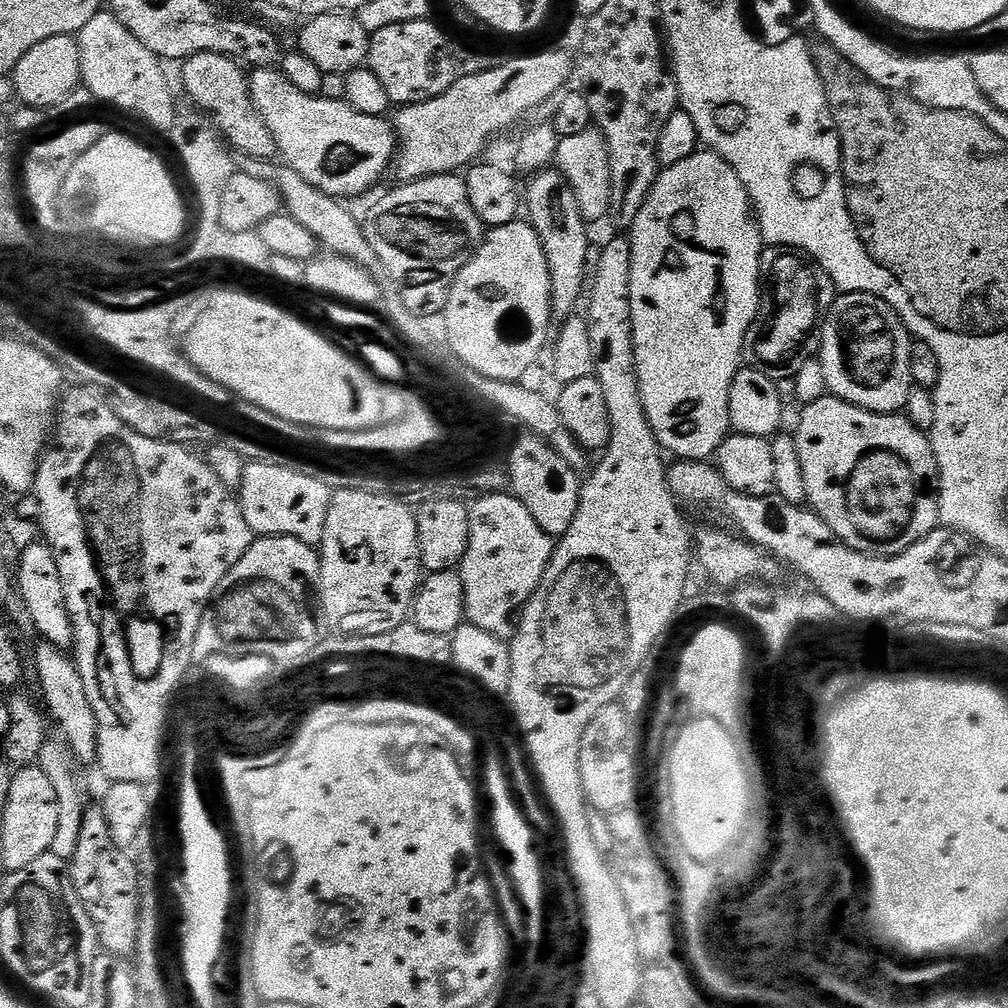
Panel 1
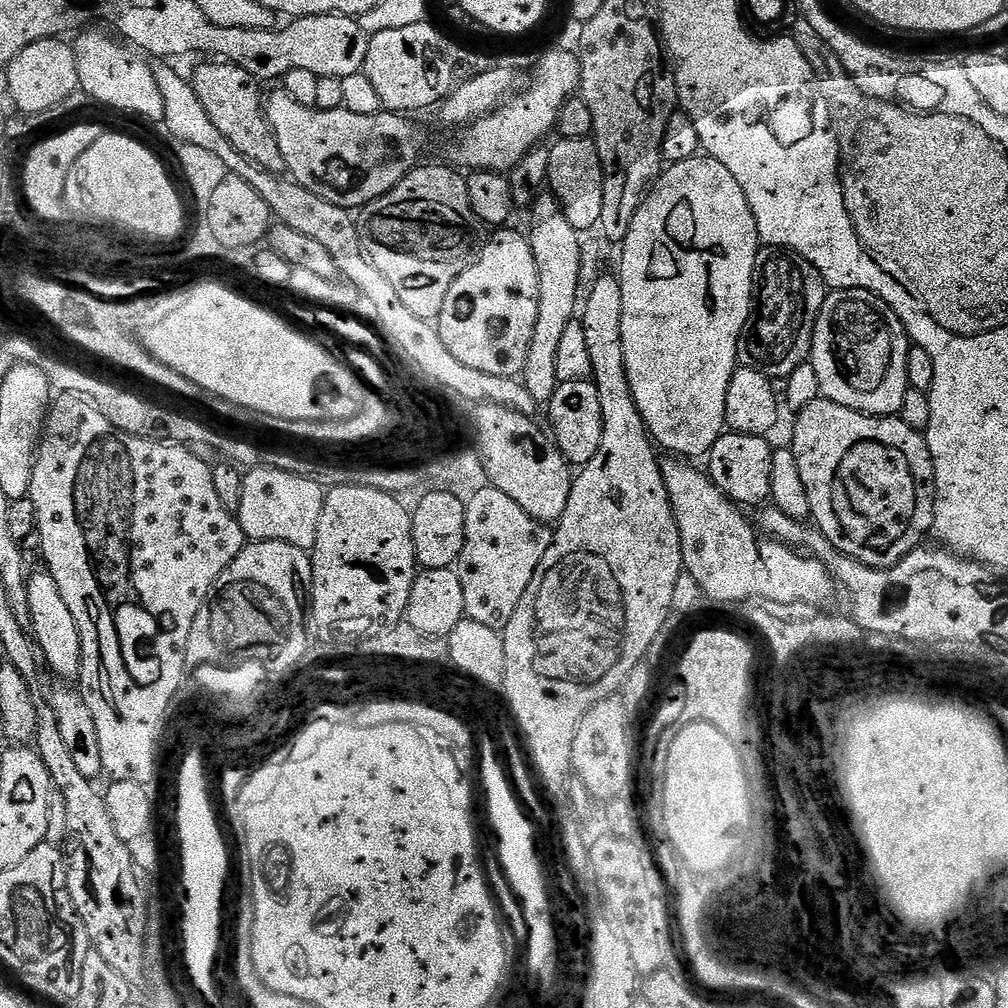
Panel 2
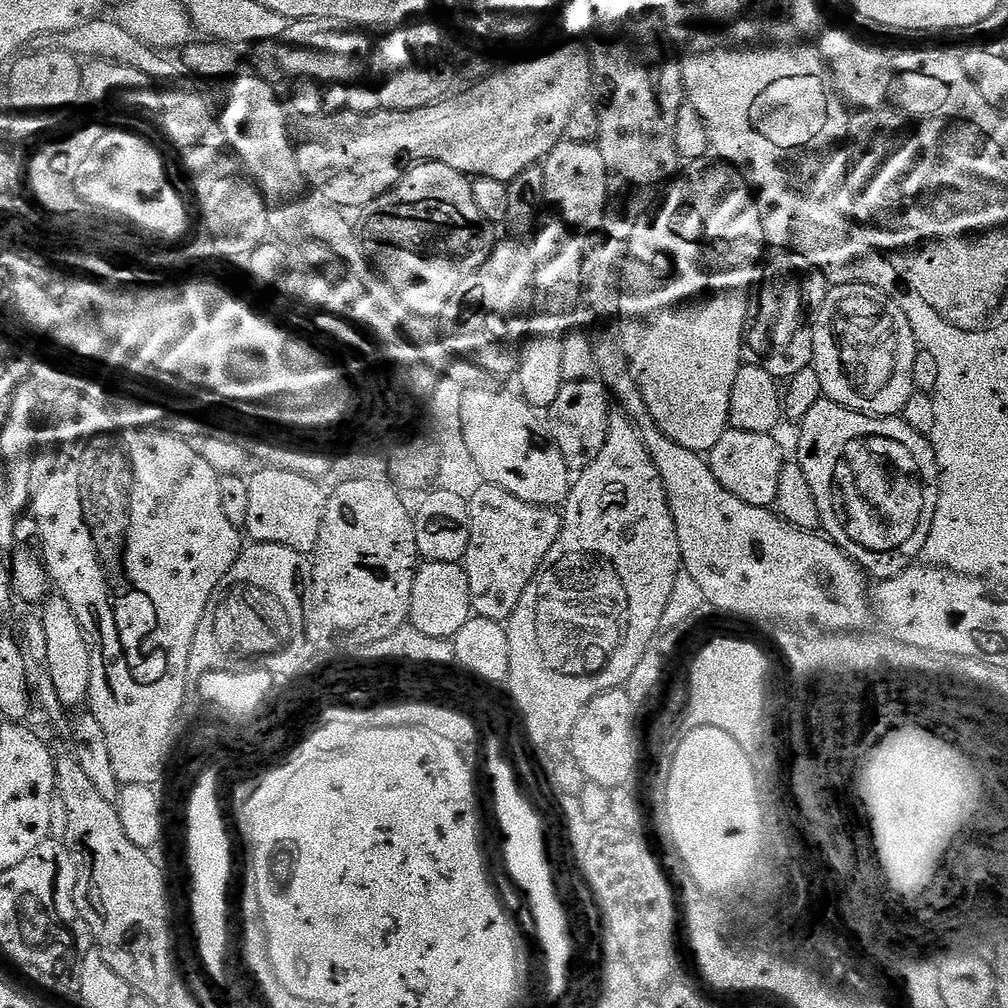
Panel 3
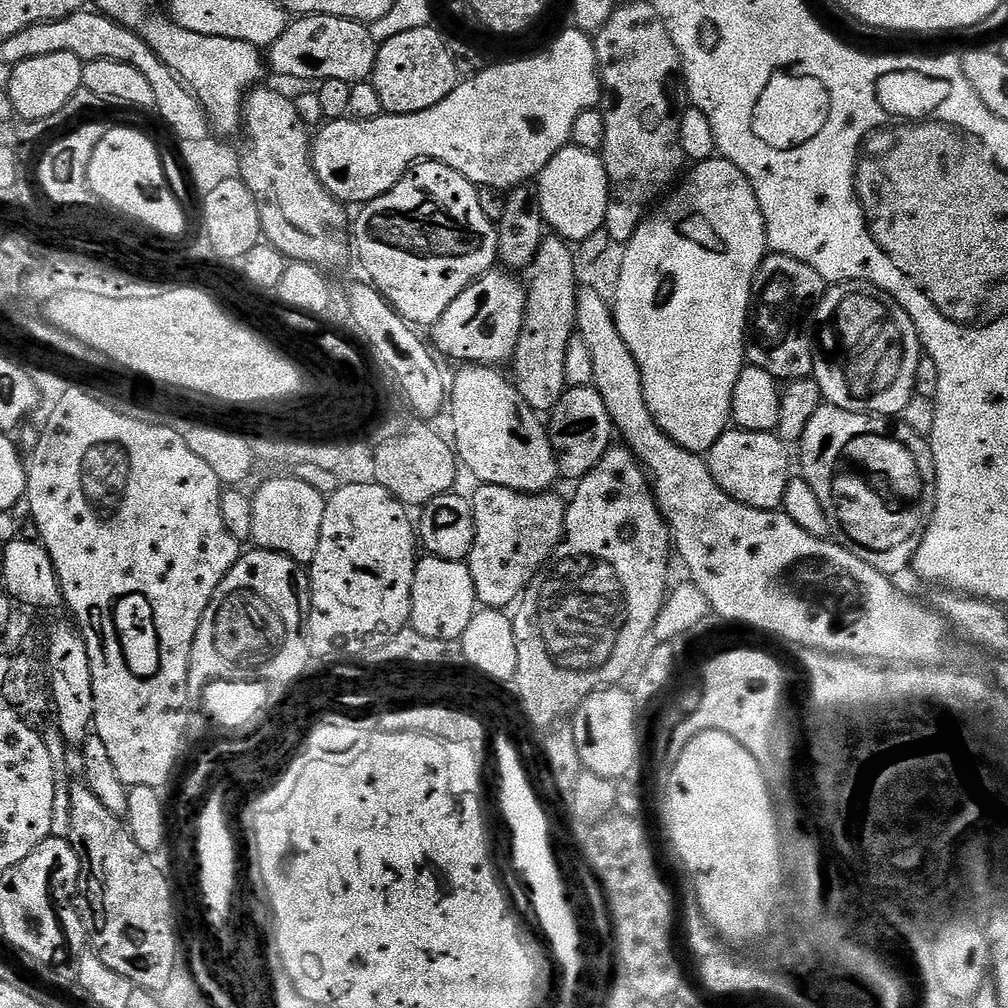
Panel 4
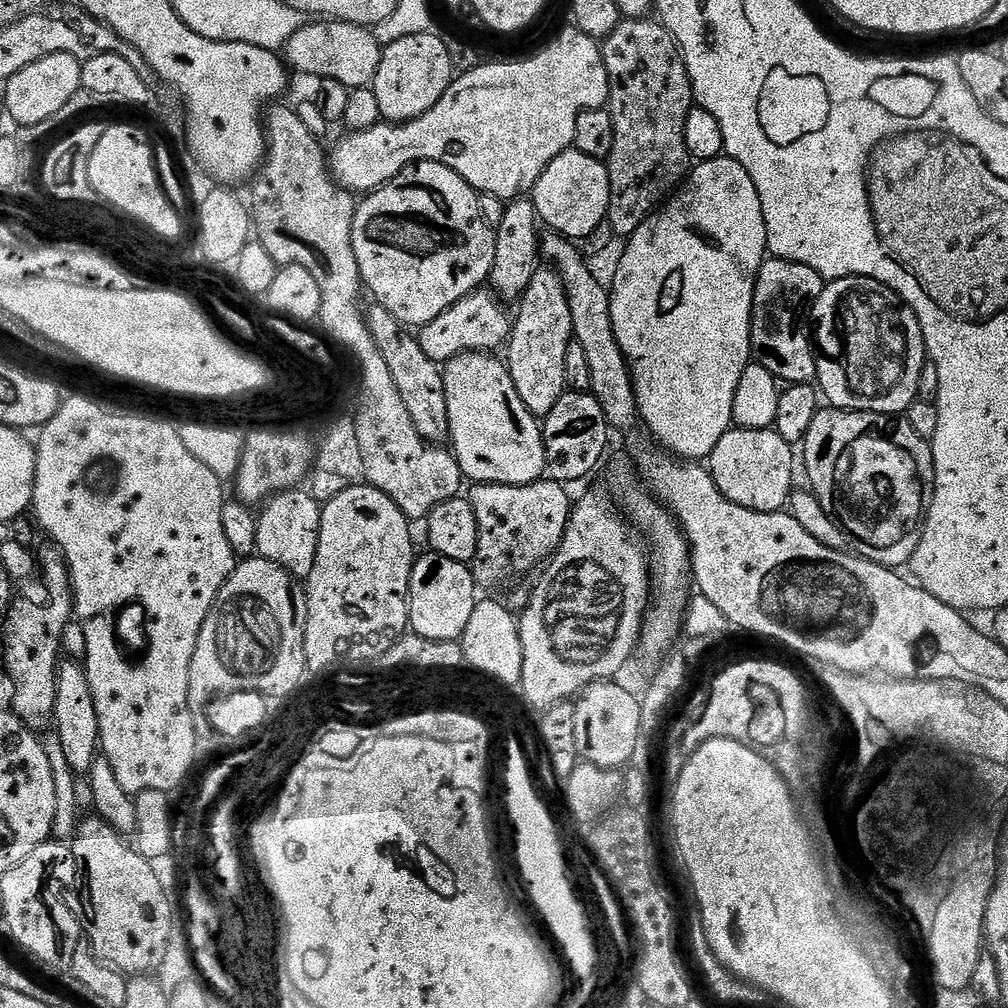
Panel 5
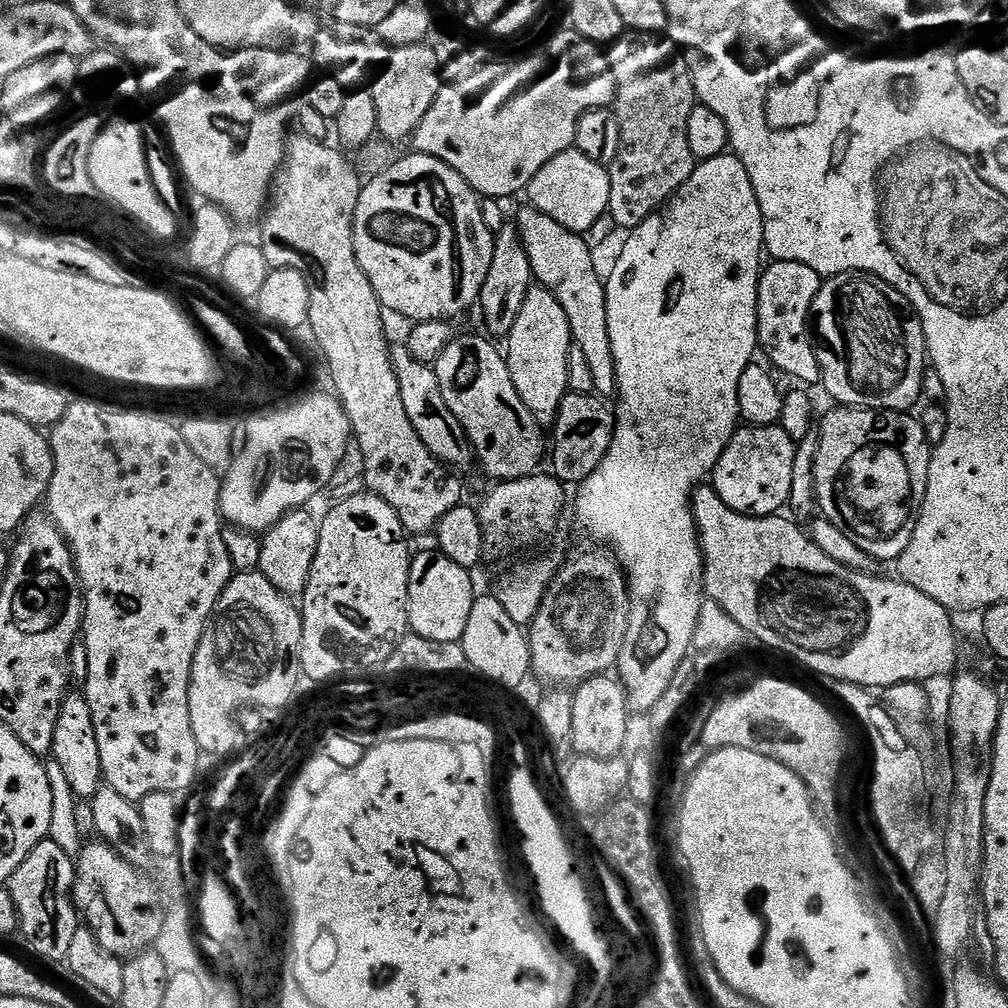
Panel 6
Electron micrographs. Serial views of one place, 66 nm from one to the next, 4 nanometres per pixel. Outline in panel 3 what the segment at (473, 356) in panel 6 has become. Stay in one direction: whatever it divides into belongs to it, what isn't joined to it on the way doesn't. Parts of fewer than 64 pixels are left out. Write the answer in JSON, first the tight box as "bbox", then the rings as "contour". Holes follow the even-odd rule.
{"bbox":[462,387,574,508],"contour":[[[488,387],[465,391],[462,398],[464,440],[478,462],[478,470],[487,483],[514,494],[514,498],[522,498],[522,502],[543,508],[563,505],[574,480],[549,433],[544,433],[536,417],[539,416],[537,409],[519,394],[511,396]]]}

